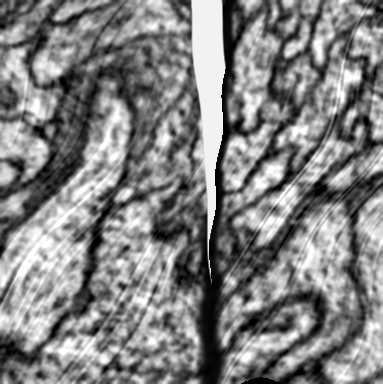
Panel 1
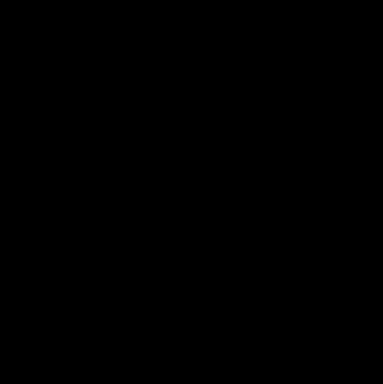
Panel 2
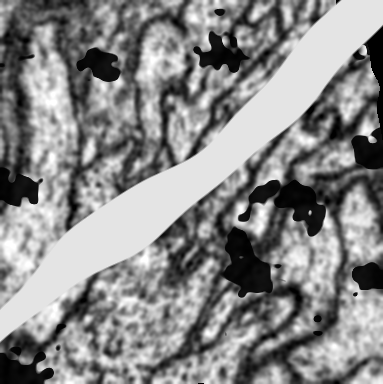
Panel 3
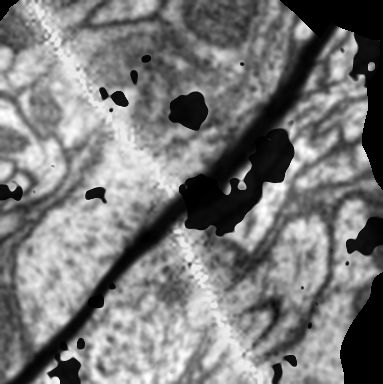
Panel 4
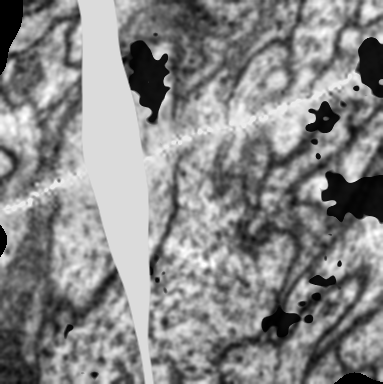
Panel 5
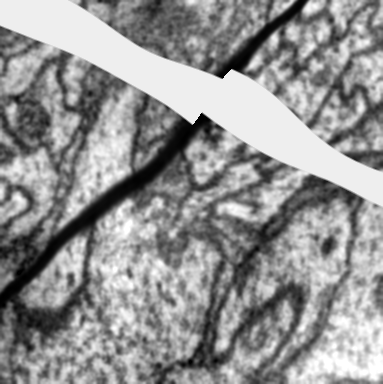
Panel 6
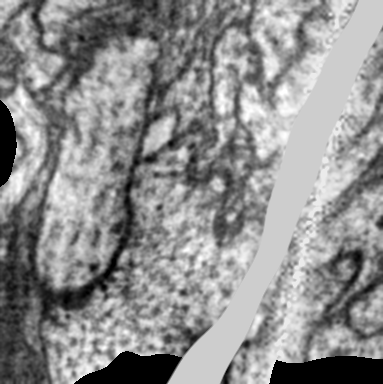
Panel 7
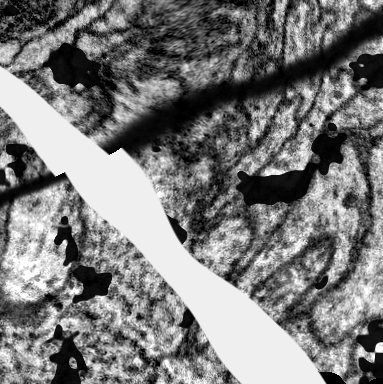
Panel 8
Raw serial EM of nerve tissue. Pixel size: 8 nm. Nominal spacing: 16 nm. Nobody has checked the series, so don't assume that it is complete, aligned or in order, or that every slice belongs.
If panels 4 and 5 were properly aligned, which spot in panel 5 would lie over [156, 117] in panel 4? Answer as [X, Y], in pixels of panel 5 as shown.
[186, 65]

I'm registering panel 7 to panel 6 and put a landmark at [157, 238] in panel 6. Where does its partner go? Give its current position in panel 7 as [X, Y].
[214, 222]

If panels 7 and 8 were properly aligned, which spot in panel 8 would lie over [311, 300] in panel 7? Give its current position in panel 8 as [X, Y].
[273, 301]

